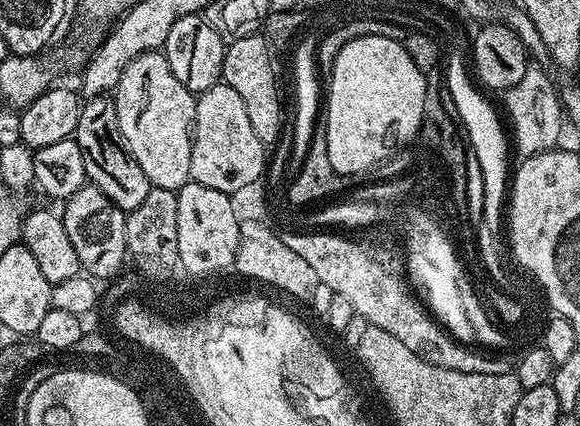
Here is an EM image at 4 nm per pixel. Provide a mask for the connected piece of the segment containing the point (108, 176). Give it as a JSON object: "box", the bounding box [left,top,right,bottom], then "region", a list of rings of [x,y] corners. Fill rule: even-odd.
{"box":[72,95,151,213],"region":[[[109,95],[91,96],[83,103],[80,122],[76,126],[72,139],[80,146],[80,154],[84,154],[87,181],[96,185],[117,208],[127,213],[136,210],[136,206],[144,202],[144,197],[148,194],[151,185],[144,170],[140,170],[140,165],[136,163],[136,158],[132,158],[132,154],[126,149],[124,134],[120,134],[120,118],[116,118],[116,106]]]}

